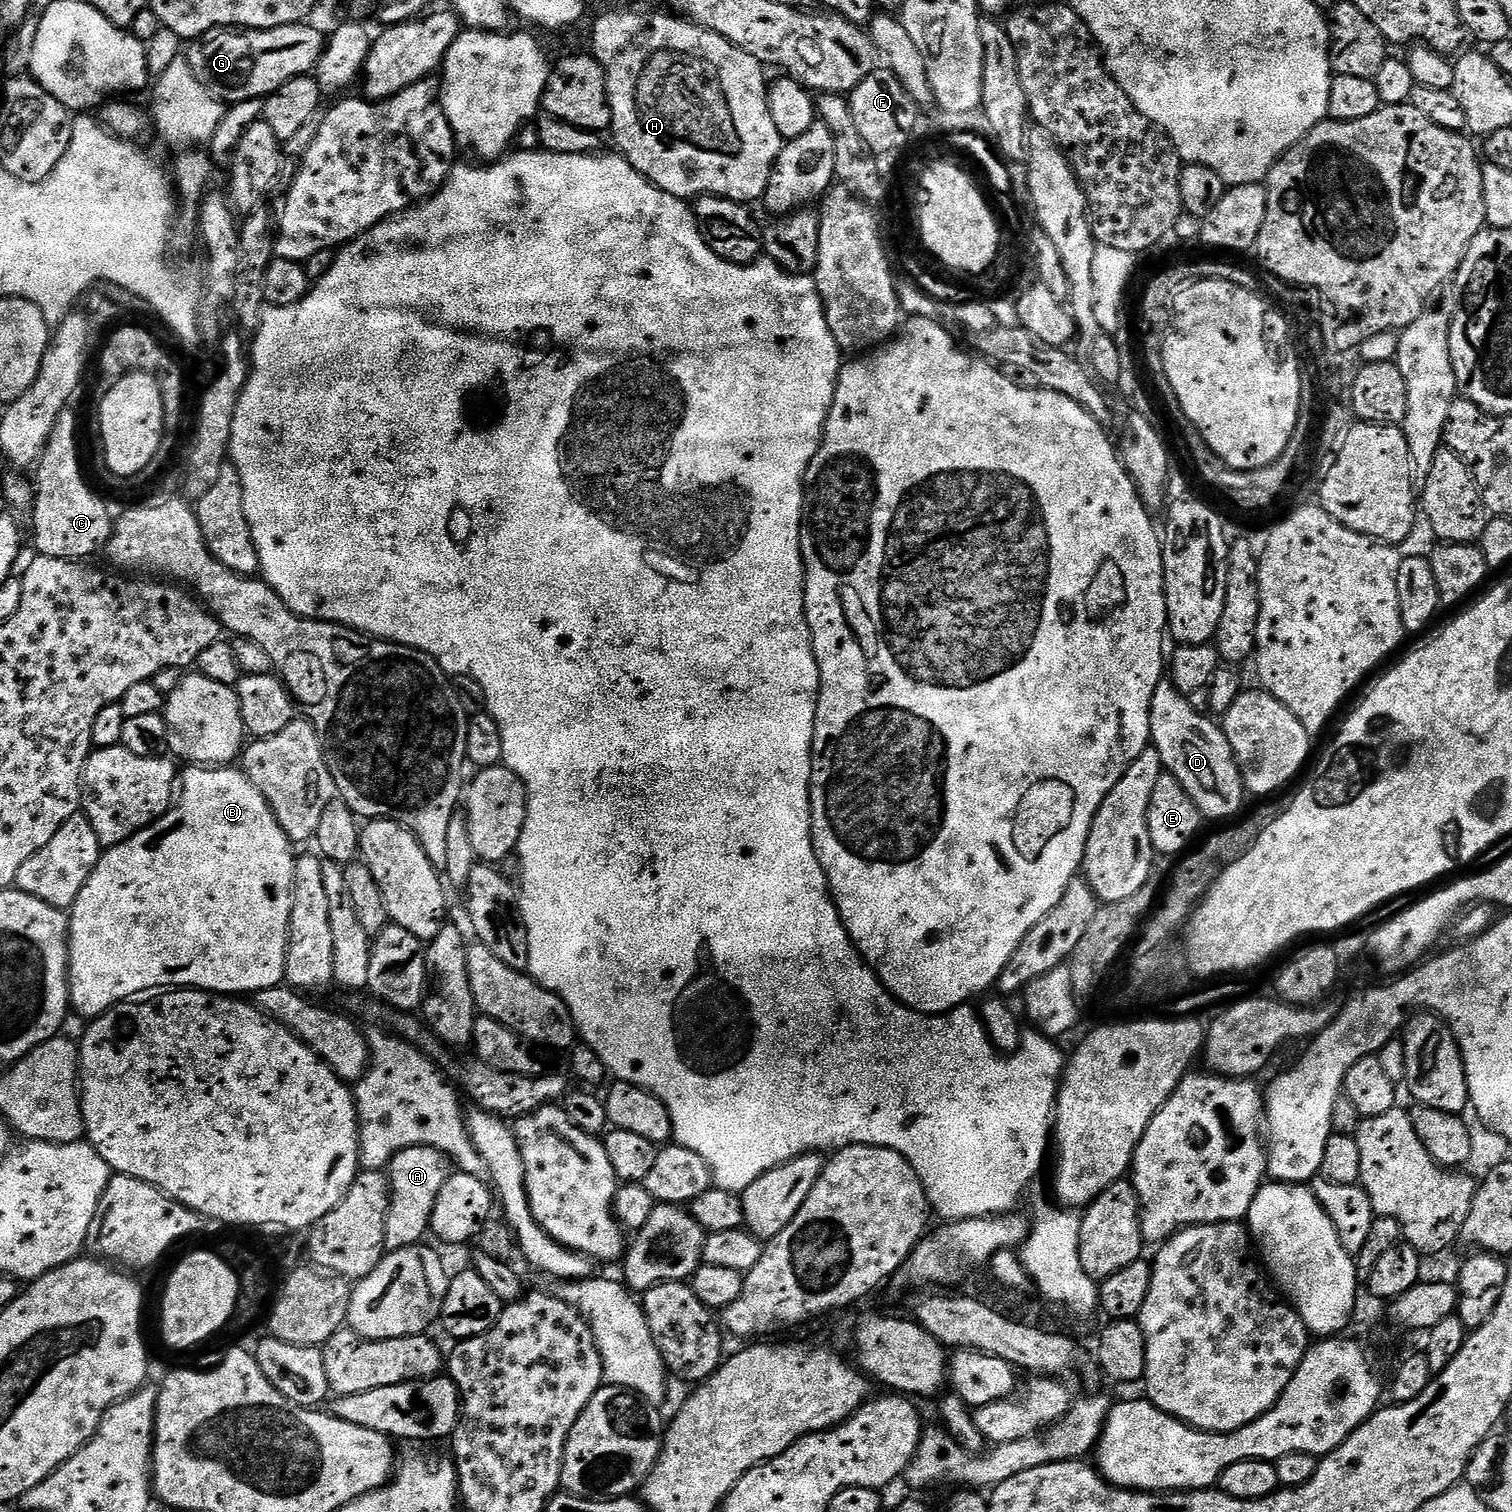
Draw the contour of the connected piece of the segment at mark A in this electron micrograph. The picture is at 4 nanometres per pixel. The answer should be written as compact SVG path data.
M414 1146L403 1148L396 1153L392 1163L386 1169L390 1181L390 1199L388 1201L388 1217L386 1218L386 1238L384 1247L388 1252L397 1252L400 1248L416 1246L429 1231L432 1223L434 1202L438 1198L438 1190L446 1182L446 1178L454 1171L452 1160L442 1150L430 1146Z

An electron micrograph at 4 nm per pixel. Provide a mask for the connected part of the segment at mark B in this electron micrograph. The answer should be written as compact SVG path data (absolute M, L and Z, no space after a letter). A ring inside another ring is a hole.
M192 766L187 770L189 772L182 776L182 791L175 797L172 807L160 819L136 832L130 839L107 849L72 904L68 921L68 998L75 1015L77 1012L80 1016L88 1016L87 1018L102 1016L118 1004L143 997L147 988L199 990L213 994L255 994L285 983L288 923L296 869L293 841L289 840L274 818L266 798L262 798L254 782L250 782L247 774L239 767Z

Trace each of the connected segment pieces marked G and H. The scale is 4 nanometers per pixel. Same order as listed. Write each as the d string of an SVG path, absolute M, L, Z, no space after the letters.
M311 23L277 28L222 28L191 41L186 59L190 70L217 100L231 106L247 100L263 101L286 82L307 76L316 67L326 47L325 33L311 28Z
M616 8L613 12L602 13L592 28L590 52L602 65L606 74L608 101L612 107L611 135L616 135L616 144L621 148L617 149L624 159L630 162L630 166L634 166L634 170L638 170L651 184L661 188L666 194L677 196L685 202L702 196L721 196L736 200L739 204L751 205L752 200L759 201L763 197L770 182L772 167L776 165L778 154L786 143L784 137L778 134L778 126L774 126L774 118L770 118L769 85L766 80L764 84L765 65L758 63L750 54L746 54L746 50L731 44L722 34L706 30L679 14L669 12L643 12L640 8Z

